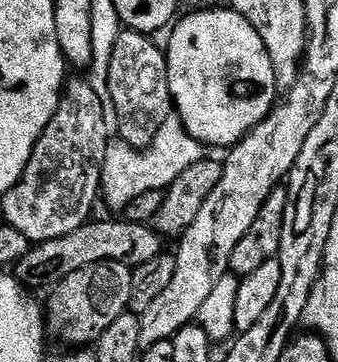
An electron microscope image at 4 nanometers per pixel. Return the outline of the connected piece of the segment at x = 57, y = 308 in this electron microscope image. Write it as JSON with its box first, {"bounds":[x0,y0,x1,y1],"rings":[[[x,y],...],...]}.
{"bounds":[45,262,132,346],"rings":[[[100,262],[68,274],[49,293],[50,308],[45,309],[46,331],[54,336],[62,346],[93,345],[128,310],[132,297],[132,270],[120,262]]]}

